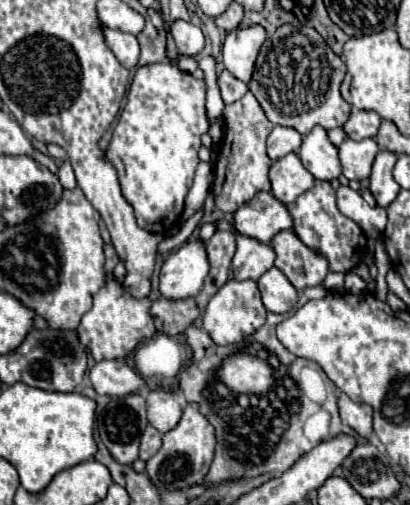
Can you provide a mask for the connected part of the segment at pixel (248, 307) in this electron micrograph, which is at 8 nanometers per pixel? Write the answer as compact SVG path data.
M227 280L225 286L221 286L221 290L209 300L205 314L203 314L203 330L213 338L215 344L233 344L233 342L241 342L243 338L255 334L263 324L265 324L265 316L267 310L261 302L259 296L259 288L255 280Z

